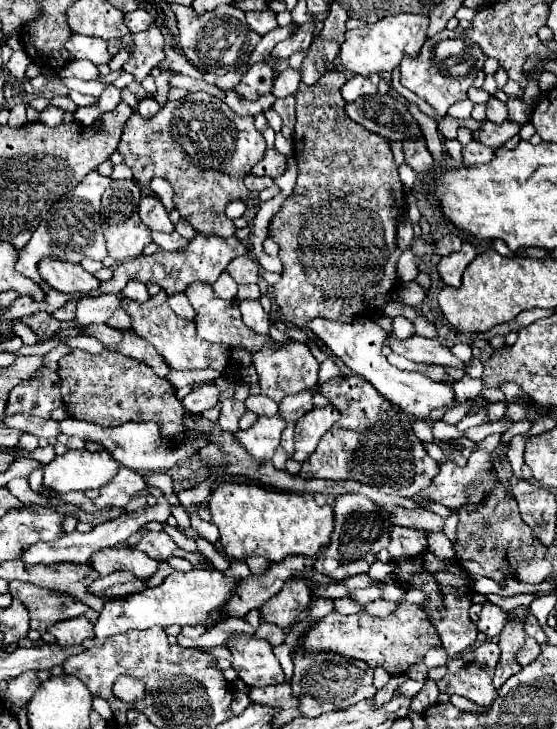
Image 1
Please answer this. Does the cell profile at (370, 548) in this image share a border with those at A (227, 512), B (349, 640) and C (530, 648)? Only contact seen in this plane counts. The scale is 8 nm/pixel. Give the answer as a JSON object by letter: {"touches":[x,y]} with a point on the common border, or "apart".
{"A":{"touches":[330,535]},"B":"apart","C":"apart"}

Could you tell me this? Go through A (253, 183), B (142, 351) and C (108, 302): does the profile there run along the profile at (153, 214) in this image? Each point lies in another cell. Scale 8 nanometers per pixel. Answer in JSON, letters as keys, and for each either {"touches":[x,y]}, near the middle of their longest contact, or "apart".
{"A":"apart","B":"apart","C":"apart"}

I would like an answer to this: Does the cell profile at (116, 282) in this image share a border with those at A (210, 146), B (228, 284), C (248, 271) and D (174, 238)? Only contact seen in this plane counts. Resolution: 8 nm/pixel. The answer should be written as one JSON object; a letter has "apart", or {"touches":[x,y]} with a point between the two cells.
{"A":{"touches":[214,236]},"B":{"touches":[218,276]},"C":{"touches":[234,258]},"D":{"touches":[176,250]}}

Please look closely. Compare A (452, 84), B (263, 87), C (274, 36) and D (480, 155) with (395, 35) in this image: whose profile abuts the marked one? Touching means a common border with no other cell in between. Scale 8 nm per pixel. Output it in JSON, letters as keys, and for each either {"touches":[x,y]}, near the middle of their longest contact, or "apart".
{"A":{"touches":[407,55]},"B":"apart","C":"apart","D":"apart"}

